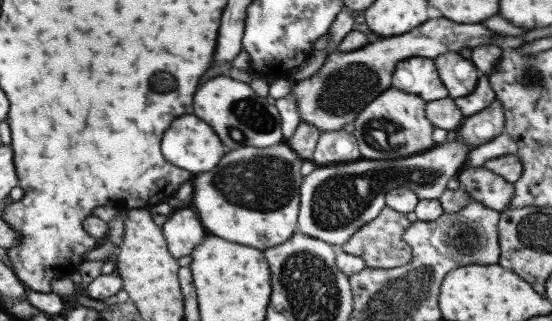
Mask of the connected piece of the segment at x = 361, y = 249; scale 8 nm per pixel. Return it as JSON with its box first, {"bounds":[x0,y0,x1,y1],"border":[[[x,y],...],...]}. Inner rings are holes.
{"bounds":[341,206,412,270],"border":[[[385,206],[382,211],[357,232],[354,232],[348,242],[341,245],[341,251],[362,258],[366,266],[375,270],[386,270],[405,266],[412,261],[412,250],[404,241],[403,235],[410,227],[406,213],[400,213]]]}

